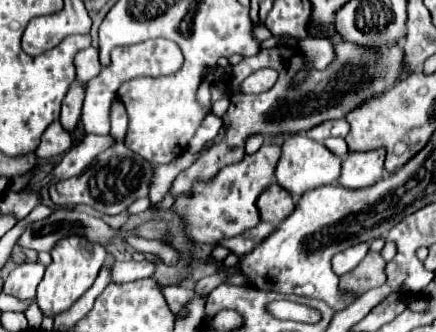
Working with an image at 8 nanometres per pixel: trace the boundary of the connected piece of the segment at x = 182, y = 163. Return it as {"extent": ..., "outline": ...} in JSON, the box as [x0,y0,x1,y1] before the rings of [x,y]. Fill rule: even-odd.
{"extent":[149,152,197,204],"outline":[[[183,152],[177,160],[169,162],[169,164],[157,164],[153,166],[153,176],[151,176],[151,190],[149,190],[149,198],[151,198],[151,204],[157,204],[163,200],[163,196],[169,192],[175,176],[179,172],[183,172],[189,164],[193,164],[193,160],[197,160],[197,156],[189,154],[189,152]]]}

